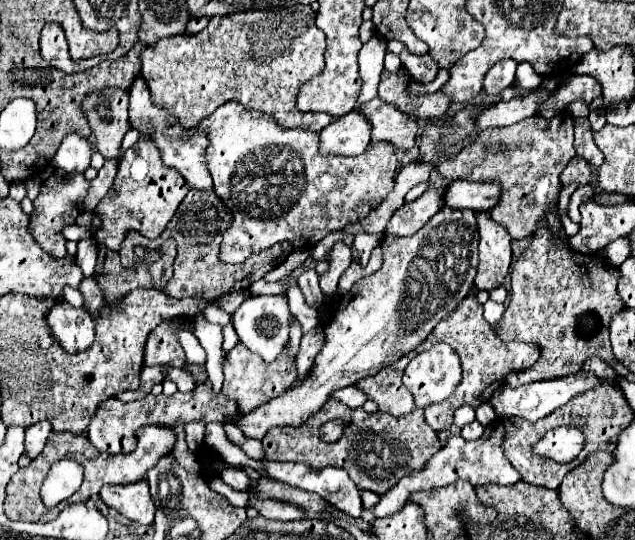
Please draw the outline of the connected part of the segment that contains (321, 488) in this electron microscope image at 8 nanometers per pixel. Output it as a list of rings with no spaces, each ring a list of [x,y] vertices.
[[[260,461],[260,463],[274,481],[280,481],[280,483],[286,483],[286,485],[292,485],[292,487],[300,487],[304,491],[318,493],[322,499],[330,501],[340,511],[350,513],[352,517],[360,517],[360,513],[362,513],[362,497],[360,497],[358,487],[352,483],[352,479],[348,477],[348,473],[344,469],[324,467],[324,469],[316,471],[306,463],[278,463],[278,461]]]

